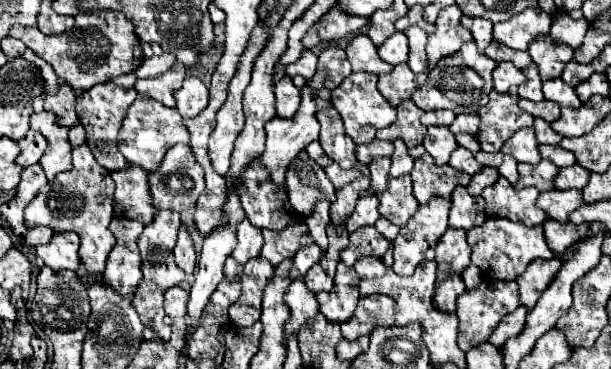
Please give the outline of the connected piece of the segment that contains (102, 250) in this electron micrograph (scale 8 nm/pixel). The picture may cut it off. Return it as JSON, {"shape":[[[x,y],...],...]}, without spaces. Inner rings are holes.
{"shape":[[[86,144],[72,150],[72,166],[74,178],[54,178],[52,182],[48,182],[26,206],[24,220],[28,228],[48,226],[54,232],[76,232],[80,236],[80,260],[88,276],[100,276],[104,272],[106,258],[114,246],[112,232],[108,230],[108,224],[114,218],[112,208],[114,184],[110,172],[96,162]],[[62,192],[66,192],[68,196],[66,206],[62,206]]]}

